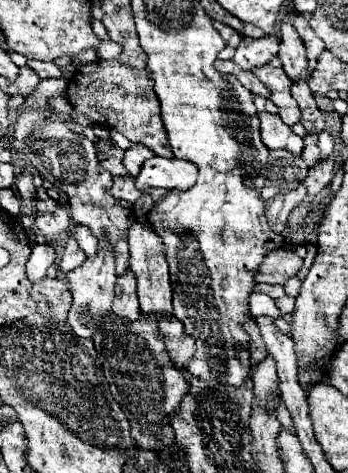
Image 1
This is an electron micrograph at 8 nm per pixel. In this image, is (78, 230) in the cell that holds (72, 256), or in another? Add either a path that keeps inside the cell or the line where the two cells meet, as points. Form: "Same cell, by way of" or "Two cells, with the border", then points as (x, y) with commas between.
Two cells, with the border (70, 236), (72, 236), (72, 238), (77, 242), (77, 245), (79, 245), (79, 247), (85, 252), (86, 257)

